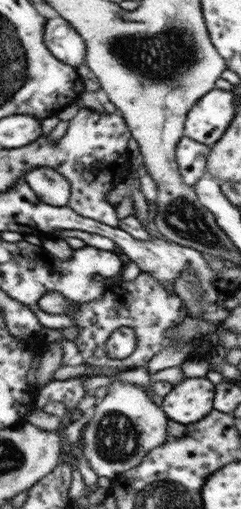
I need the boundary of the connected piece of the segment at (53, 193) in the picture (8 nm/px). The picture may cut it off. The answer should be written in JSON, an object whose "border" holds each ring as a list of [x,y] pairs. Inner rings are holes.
{"border":[[[38,167],[28,171],[25,181],[44,204],[65,207],[70,199],[70,183],[50,167]]]}

